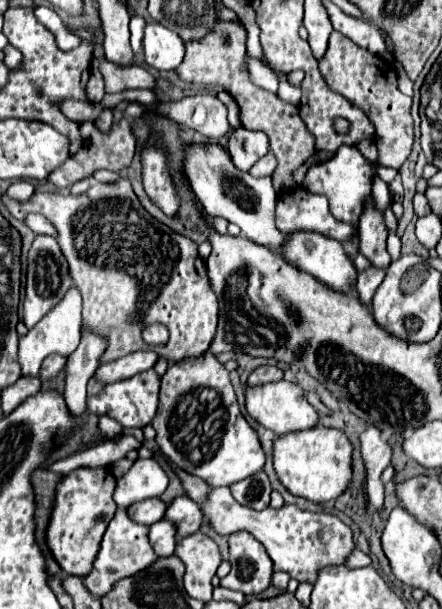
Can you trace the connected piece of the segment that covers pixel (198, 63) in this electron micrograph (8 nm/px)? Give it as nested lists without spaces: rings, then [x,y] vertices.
[[[216,20],[212,30],[200,38],[190,40],[186,44],[186,56],[182,64],[176,68],[176,74],[184,82],[192,84],[216,84],[224,88],[228,94],[234,96],[236,104],[240,106],[240,120],[242,126],[248,130],[264,130],[270,140],[270,152],[276,156],[278,166],[272,172],[274,190],[278,194],[298,188],[294,182],[294,170],[304,164],[314,154],[314,138],[302,124],[298,116],[298,106],[282,102],[276,94],[270,94],[262,88],[256,88],[246,72],[246,30],[240,22],[224,22]]]

